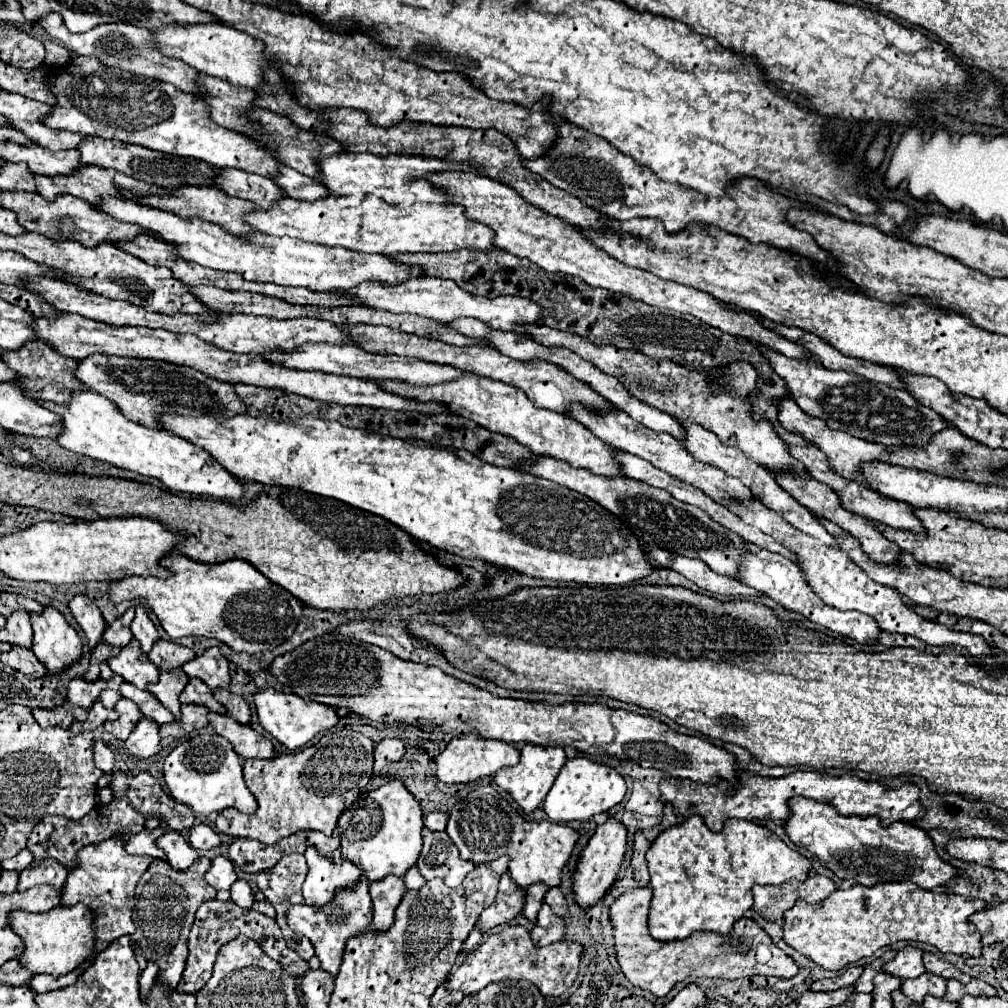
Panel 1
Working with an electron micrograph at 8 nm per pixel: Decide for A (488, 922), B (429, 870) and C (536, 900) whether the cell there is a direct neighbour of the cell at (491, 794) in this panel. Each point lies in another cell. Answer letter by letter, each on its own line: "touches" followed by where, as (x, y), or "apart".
A: touches (515, 882)
B: touches (458, 848)
C: touches (538, 883)

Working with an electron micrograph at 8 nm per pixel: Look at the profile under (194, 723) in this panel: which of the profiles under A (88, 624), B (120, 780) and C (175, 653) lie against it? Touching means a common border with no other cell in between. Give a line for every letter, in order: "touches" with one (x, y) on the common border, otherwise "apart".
A: apart
B: apart
C: apart

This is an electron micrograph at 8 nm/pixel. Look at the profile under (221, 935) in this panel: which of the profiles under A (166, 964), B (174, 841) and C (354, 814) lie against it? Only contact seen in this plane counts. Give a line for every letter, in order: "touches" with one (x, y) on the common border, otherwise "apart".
A: touches (188, 938)
B: apart
C: apart

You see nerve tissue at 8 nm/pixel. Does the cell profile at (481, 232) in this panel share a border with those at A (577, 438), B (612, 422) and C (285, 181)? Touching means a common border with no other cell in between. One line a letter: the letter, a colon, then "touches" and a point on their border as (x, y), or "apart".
A: apart
B: apart
C: touches (308, 200)

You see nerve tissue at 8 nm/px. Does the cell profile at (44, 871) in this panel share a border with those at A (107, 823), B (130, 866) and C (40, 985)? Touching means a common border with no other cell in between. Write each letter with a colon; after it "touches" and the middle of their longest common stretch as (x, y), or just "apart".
A: touches (52, 858)
B: touches (65, 879)
C: apart

